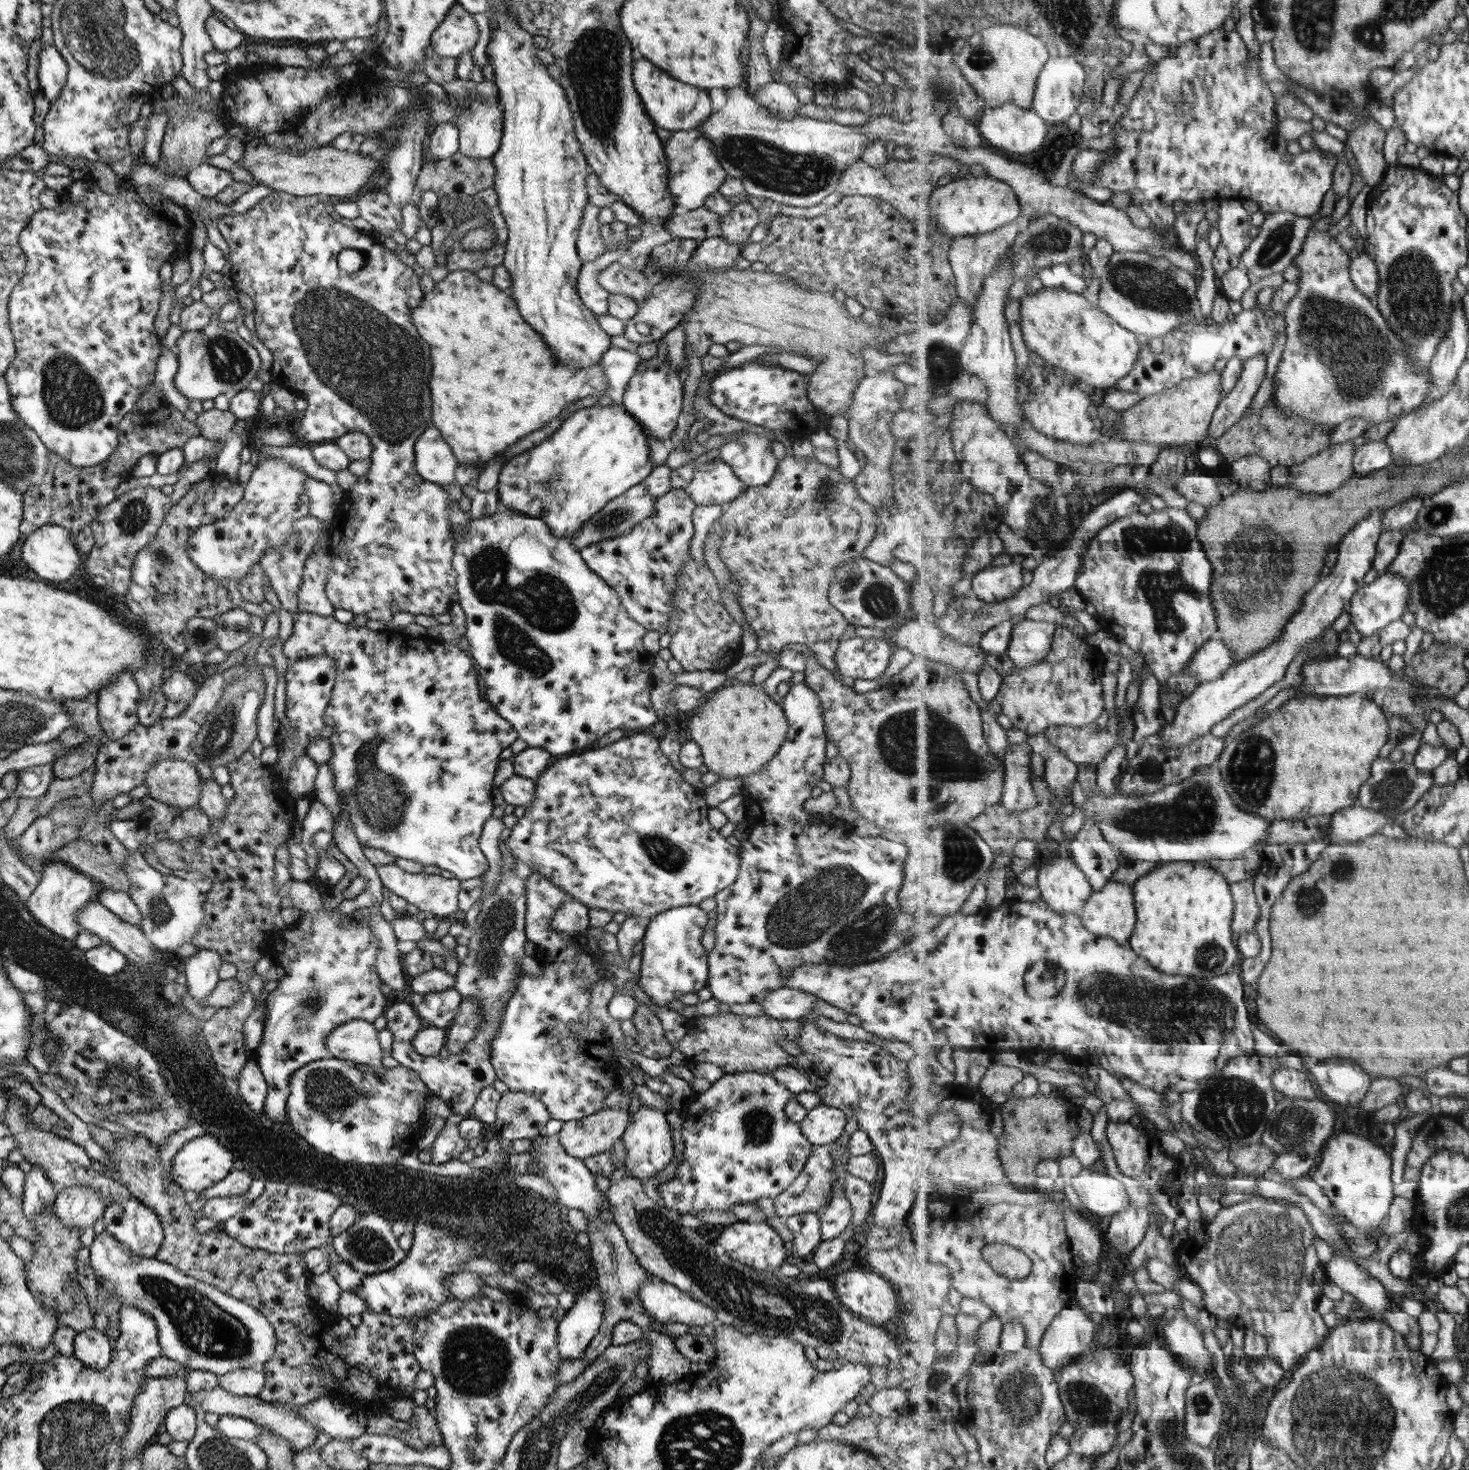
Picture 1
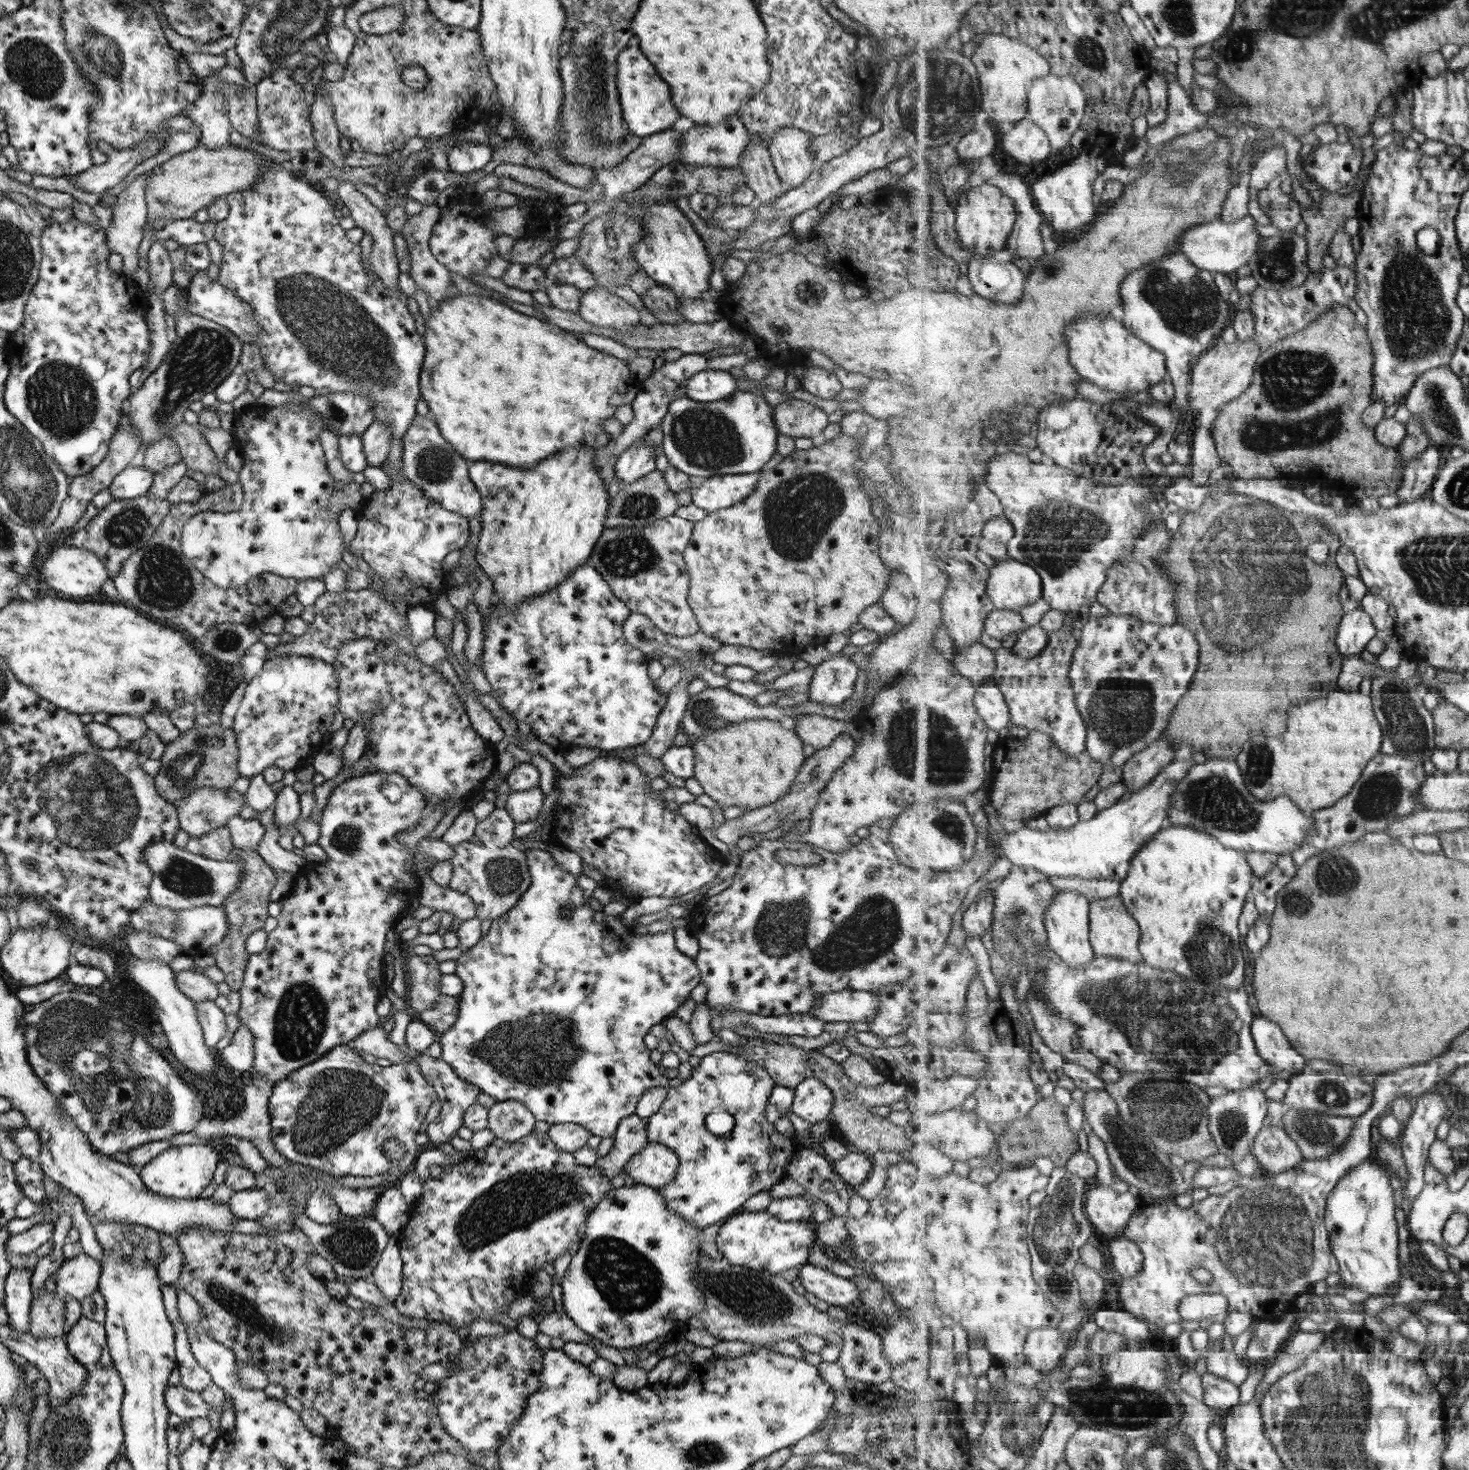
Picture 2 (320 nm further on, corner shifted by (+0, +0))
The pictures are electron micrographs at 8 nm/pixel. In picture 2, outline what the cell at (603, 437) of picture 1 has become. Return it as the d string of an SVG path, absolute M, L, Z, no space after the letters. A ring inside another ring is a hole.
M581 446L581 448L569 448L563 450L561 454L553 454L549 458L545 458L543 462L537 462L529 468L507 468L507 466L499 466L499 464L491 464L487 461L472 461L468 465L468 477L475 486L481 497L480 510L480 530L474 551L474 559L479 568L489 577L493 586L493 593L490 602L494 606L504 606L509 608L514 606L516 602L521 602L524 598L537 596L544 592L549 592L552 588L559 586L580 564L584 564L588 560L591 549L594 548L594 542L601 536L603 524L607 512L607 489L603 485L600 478L600 468L594 466L592 458L594 457L594 447Z

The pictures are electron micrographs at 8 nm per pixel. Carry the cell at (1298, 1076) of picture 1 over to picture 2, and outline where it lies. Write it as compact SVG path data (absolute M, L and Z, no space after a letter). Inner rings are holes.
M1259 1016L1252 1022L1252 1035L1257 1050L1269 1062L1274 1078L1290 1081L1295 1075L1308 1071L1307 1060L1293 1050L1290 1040L1279 1024Z

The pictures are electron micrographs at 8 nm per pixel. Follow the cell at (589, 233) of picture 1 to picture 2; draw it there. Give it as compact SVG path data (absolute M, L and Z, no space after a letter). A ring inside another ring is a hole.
M573 255L553 260L544 272L547 279L551 280L553 284L574 286L582 290L583 293L593 289L596 284L591 273Z

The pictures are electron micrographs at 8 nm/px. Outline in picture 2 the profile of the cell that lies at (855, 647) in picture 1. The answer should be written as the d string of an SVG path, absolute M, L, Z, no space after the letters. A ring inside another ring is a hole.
M834 656L813 667L809 701L825 706L841 706L853 692L857 665L849 656Z

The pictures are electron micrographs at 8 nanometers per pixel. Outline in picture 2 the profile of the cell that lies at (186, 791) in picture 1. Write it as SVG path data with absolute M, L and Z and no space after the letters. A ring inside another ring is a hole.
M201 787L174 802L173 806L176 808L179 829L187 833L189 837L195 838L207 835L214 829L223 827L229 821L229 818L238 816L239 808L243 804L246 804L244 794L240 794L234 789Z

